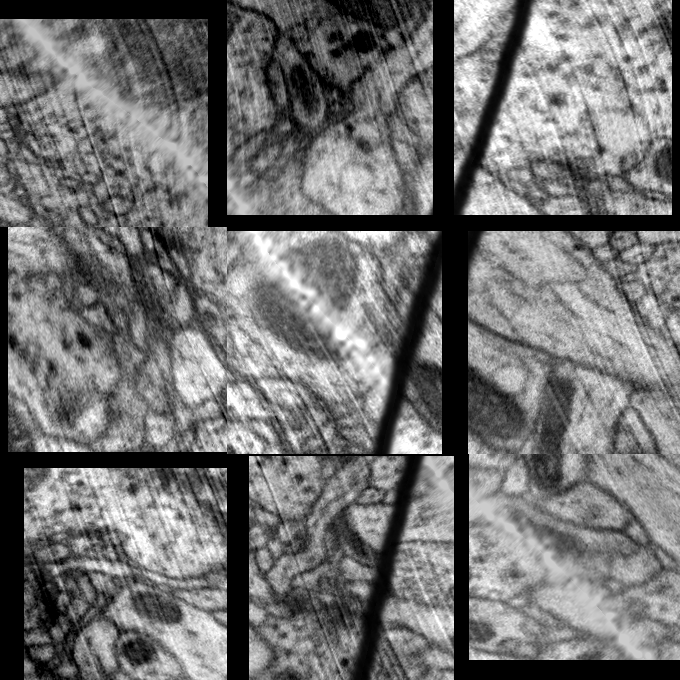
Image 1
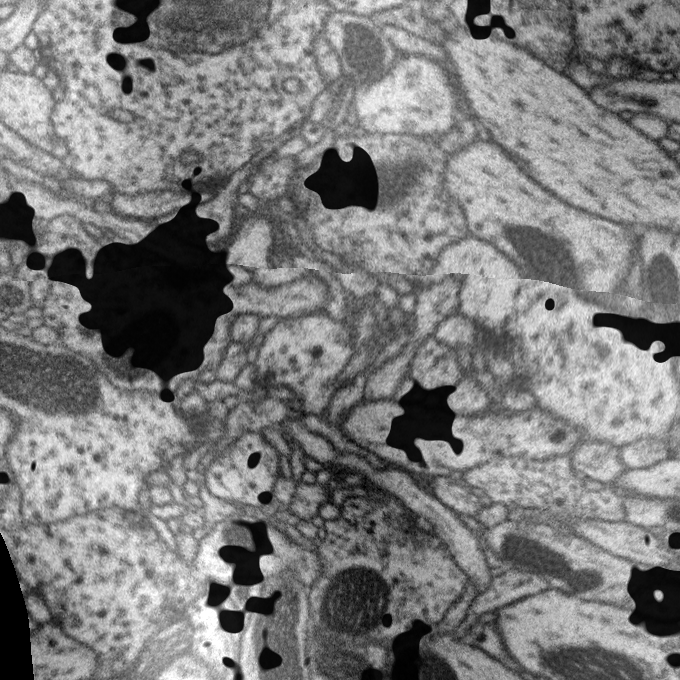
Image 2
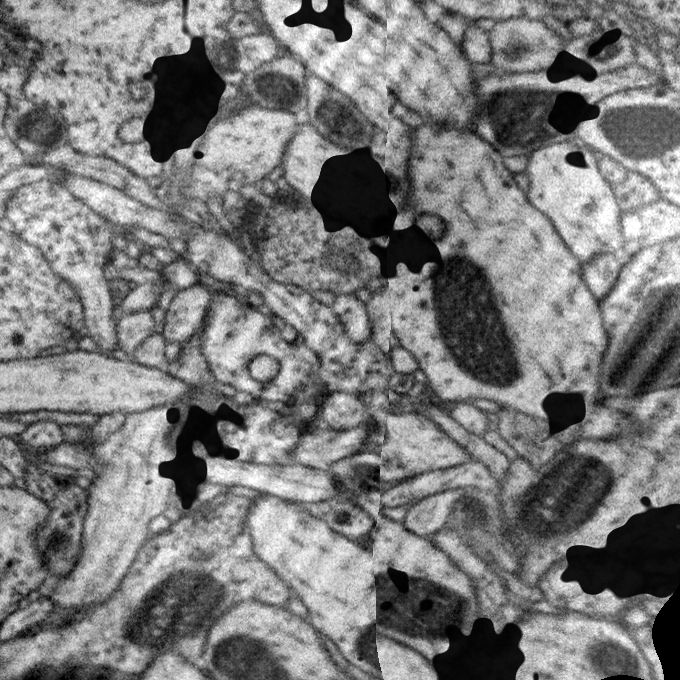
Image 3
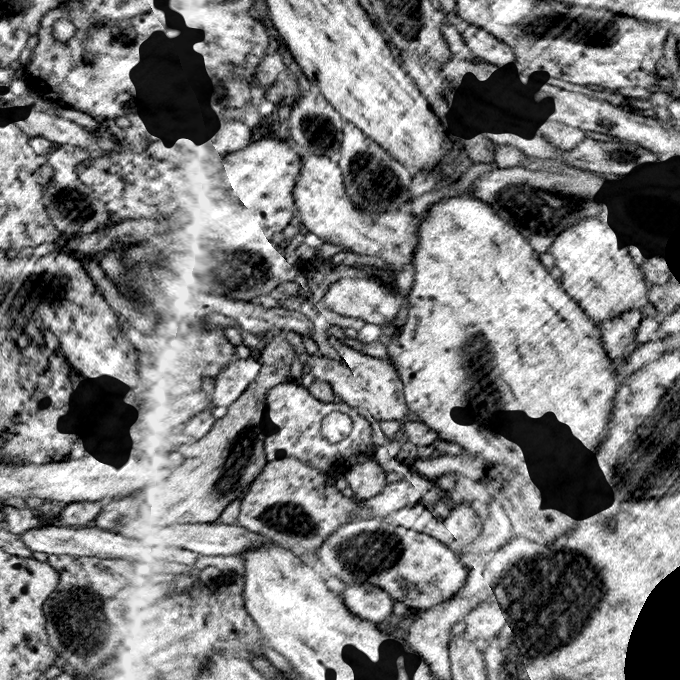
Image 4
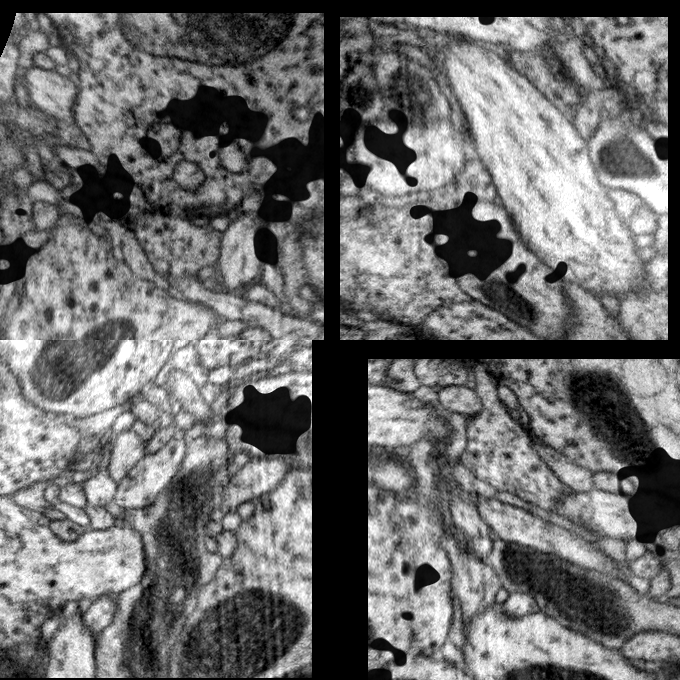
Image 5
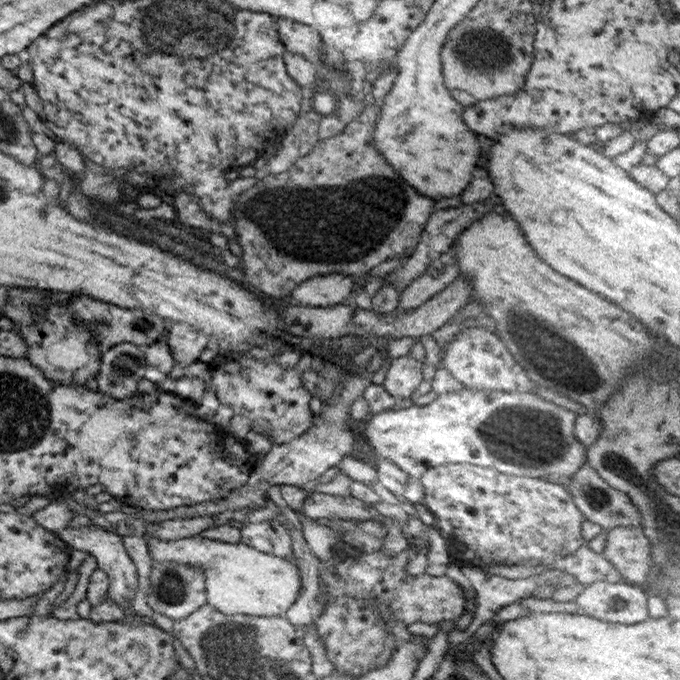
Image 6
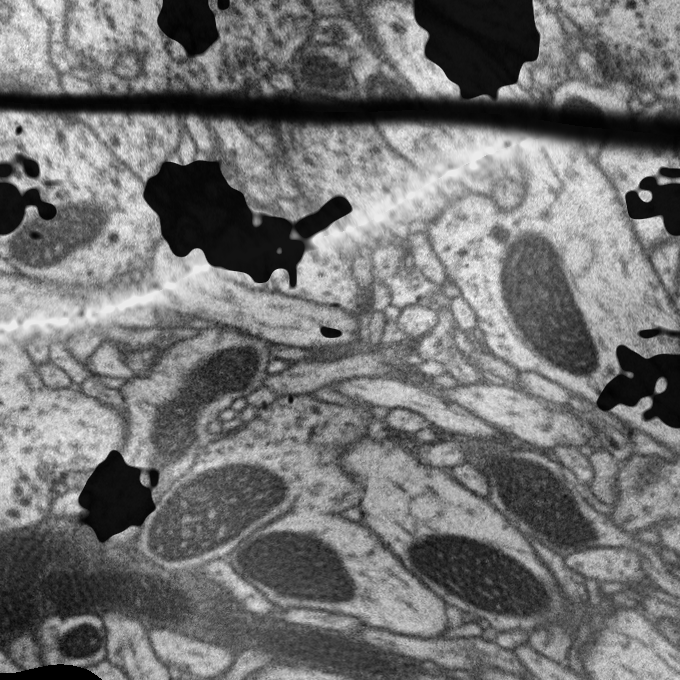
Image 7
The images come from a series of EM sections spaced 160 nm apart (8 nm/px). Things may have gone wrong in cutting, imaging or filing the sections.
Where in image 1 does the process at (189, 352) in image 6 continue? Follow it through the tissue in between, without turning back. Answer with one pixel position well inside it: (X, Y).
(196, 369)

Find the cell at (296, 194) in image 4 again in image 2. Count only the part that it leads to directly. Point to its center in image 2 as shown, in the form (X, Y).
(570, 252)

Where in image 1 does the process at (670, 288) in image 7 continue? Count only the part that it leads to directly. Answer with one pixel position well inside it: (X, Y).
(633, 439)

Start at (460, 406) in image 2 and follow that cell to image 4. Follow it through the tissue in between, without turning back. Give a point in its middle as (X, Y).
(367, 480)

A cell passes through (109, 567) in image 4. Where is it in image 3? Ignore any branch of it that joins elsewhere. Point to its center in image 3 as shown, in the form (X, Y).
(59, 542)

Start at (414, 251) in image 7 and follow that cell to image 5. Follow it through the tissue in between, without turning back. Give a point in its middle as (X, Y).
(499, 450)

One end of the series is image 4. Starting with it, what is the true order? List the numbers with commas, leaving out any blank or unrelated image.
4, 3, 7, 5, 2, 1, 6

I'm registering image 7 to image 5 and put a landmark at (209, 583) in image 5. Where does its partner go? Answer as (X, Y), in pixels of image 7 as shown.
(207, 453)

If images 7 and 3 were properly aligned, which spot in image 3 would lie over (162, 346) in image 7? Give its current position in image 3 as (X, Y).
(100, 438)

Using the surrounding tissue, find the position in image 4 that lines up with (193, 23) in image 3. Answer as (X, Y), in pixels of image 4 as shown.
(235, 49)

